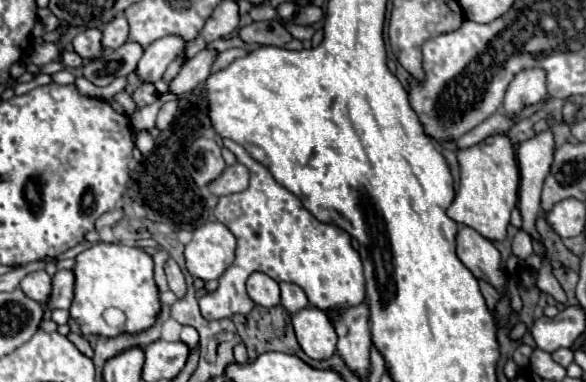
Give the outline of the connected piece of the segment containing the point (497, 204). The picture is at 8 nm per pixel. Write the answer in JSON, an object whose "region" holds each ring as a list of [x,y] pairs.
{"region":[[[506,133],[490,135],[486,141],[458,151],[460,163],[460,187],[452,205],[448,207],[448,217],[458,225],[468,225],[476,229],[482,237],[490,241],[502,241],[506,237],[506,227],[510,223],[510,211],[518,201],[518,165],[514,155],[514,145]]]}

